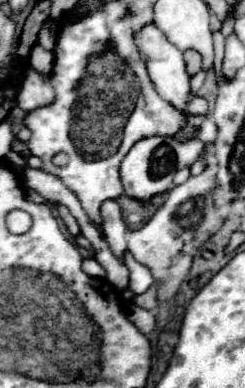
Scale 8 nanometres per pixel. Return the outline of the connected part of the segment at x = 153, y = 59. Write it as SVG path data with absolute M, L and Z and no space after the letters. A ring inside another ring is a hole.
M149 23L145 27L141 27L139 31L135 31L135 45L141 53L141 61L147 67L147 73L155 85L155 91L173 107L177 109L185 109L193 115L205 115L209 111L209 103L203 97L197 97L189 91L189 81L191 77L185 73L185 61L183 61L183 53L167 41L165 33L161 29L157 29L155 23Z

